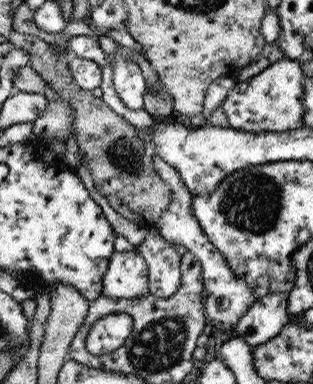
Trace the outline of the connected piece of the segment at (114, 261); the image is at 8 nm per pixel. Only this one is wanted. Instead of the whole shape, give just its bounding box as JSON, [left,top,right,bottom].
[100,250,148,298]

